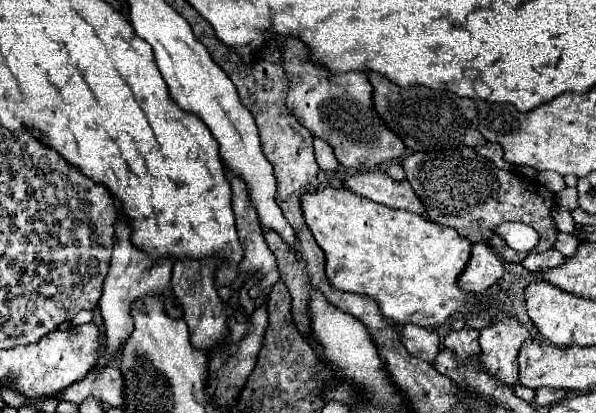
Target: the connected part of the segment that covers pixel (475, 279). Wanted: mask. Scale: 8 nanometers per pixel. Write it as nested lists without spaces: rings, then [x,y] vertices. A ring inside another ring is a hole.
[[[475,243],[471,251],[471,259],[467,269],[457,279],[461,291],[469,293],[483,293],[491,285],[495,285],[503,275],[501,259],[491,251],[487,243]]]

